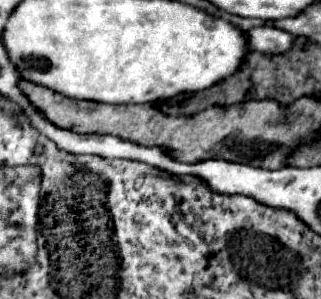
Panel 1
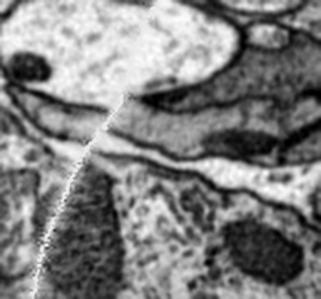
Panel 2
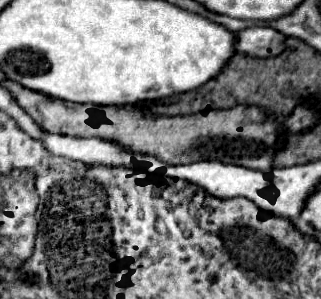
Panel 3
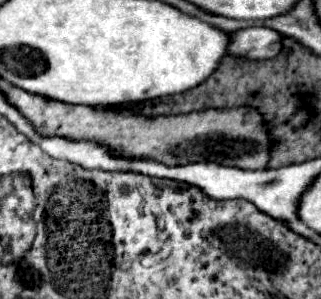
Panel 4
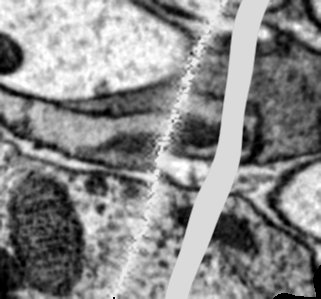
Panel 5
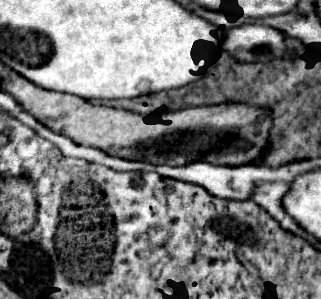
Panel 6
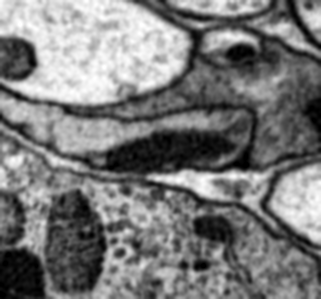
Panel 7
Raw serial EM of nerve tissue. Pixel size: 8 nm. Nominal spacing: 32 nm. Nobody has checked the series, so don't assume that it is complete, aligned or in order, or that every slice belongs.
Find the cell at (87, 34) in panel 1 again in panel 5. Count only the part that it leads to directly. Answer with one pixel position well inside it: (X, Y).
(42, 39)

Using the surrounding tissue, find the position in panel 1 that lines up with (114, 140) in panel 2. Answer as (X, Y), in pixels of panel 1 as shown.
(113, 146)

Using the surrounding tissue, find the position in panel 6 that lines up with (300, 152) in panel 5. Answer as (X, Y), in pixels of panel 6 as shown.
(315, 156)

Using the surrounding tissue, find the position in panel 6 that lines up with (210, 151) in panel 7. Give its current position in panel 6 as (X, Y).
(224, 148)

